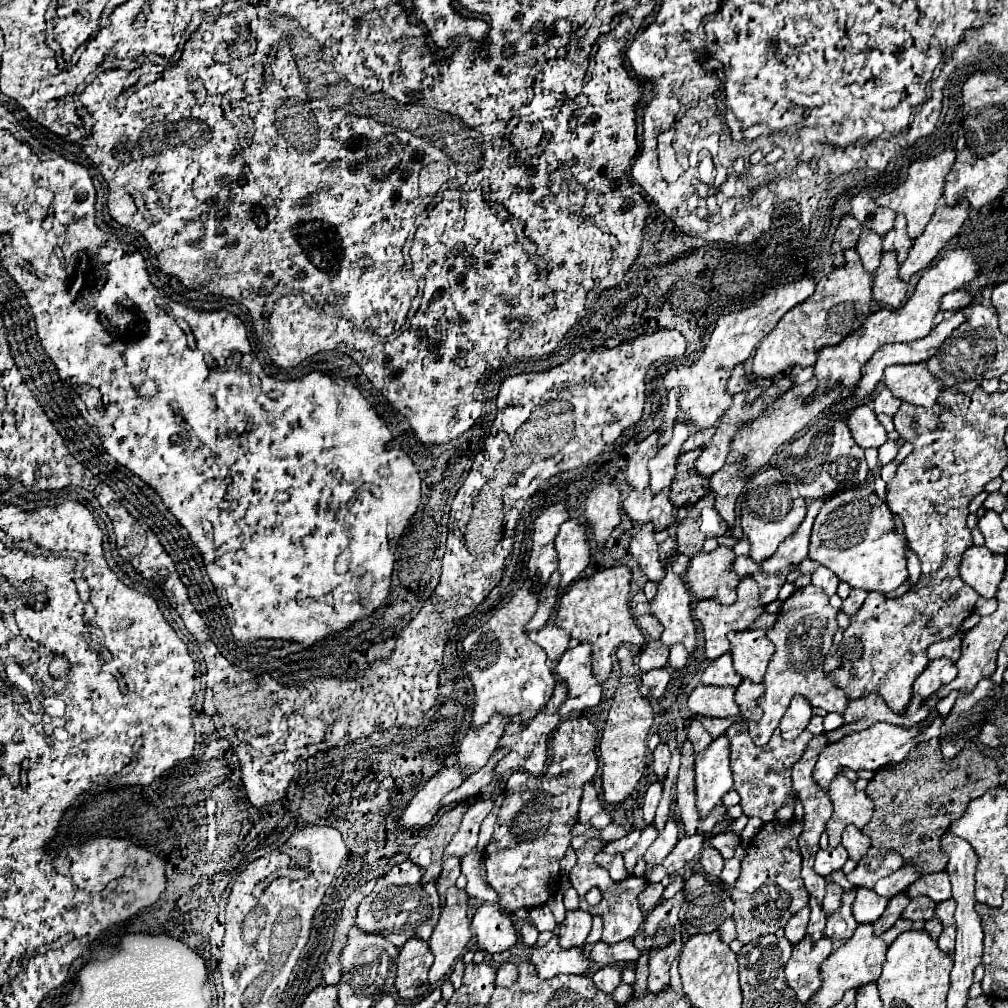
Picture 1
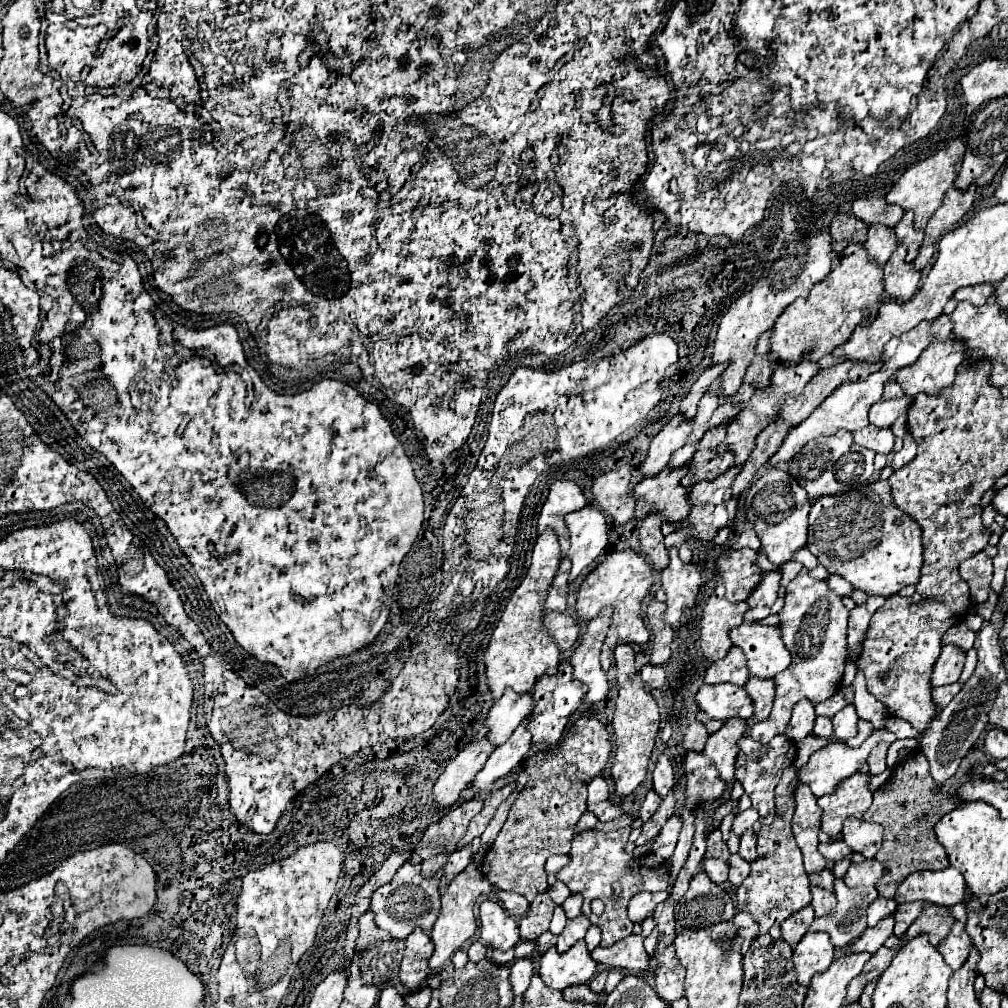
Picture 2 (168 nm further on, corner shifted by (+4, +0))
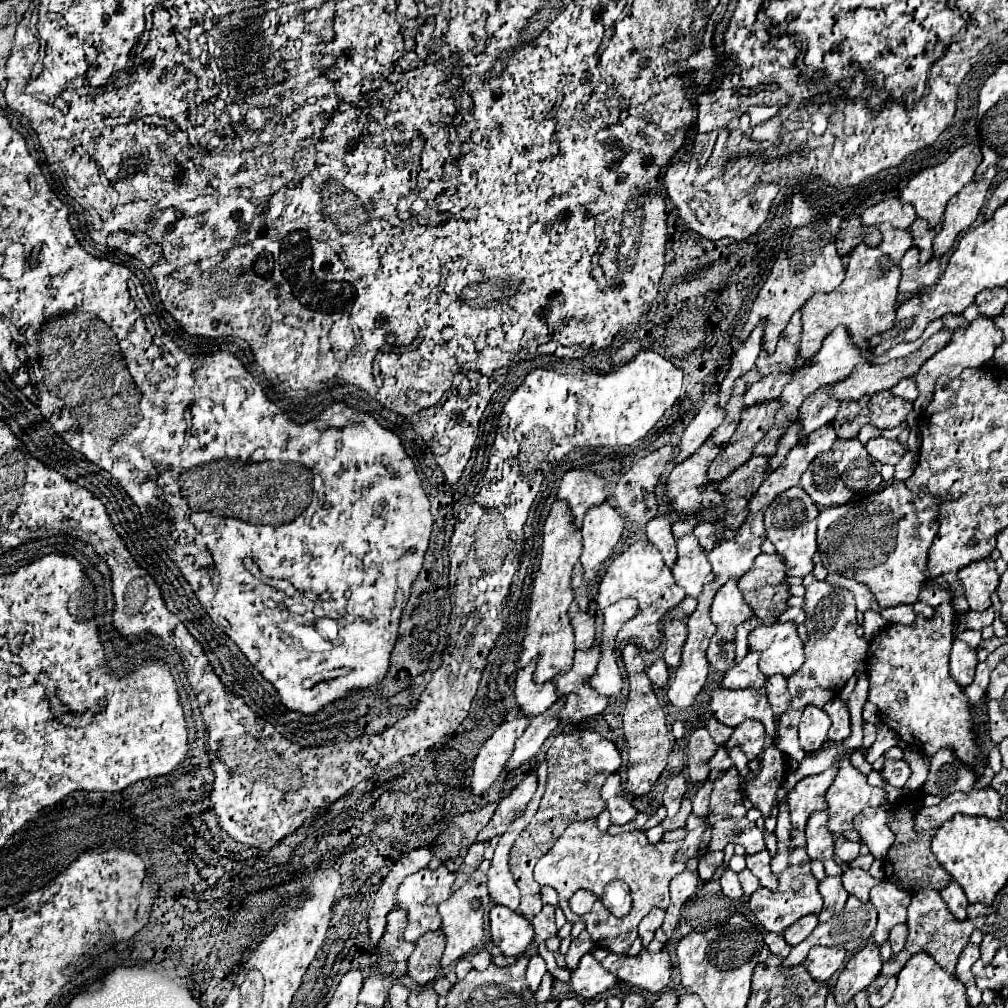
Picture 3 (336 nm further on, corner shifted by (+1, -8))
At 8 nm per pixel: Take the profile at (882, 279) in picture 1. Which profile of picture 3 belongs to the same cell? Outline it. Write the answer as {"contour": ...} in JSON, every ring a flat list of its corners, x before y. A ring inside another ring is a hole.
{"contour":[[913,246,905,252,901,264,901,294,921,294,933,288,939,280,939,260,931,258,925,266,919,266,919,250]]}

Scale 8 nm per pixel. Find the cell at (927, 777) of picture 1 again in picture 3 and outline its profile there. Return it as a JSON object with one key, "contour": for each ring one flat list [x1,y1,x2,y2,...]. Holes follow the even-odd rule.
{"contour":[[911,794,911,796,901,796,895,802,895,806,887,812,887,824,889,824,889,830,895,834,895,842,883,860,883,872,889,882,893,882,895,886,901,886,907,892,925,890,925,888,941,890,945,884,949,884,951,874,945,868,941,868,941,864,931,852,931,838,935,836,937,830,923,830,923,832,915,830,915,816,919,808,921,808,919,796]]}

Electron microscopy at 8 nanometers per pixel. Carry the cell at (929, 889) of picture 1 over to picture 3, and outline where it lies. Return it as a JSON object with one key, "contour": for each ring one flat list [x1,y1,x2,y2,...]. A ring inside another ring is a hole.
{"contour":[[951,880,939,894,941,894,941,898,945,900,949,912,951,912,957,920,965,920,965,918,967,918,965,908,969,906,969,902,965,902,965,892,961,890,961,886,959,886,955,880]]}

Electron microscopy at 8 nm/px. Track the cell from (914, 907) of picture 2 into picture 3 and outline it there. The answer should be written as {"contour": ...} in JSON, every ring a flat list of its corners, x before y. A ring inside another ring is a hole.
{"contour":[[897,924,897,926,891,930,891,934,889,934,889,944,891,944,891,948,893,948,893,954,897,954,897,952,905,946,905,942,907,942,907,932,909,932,907,924]]}

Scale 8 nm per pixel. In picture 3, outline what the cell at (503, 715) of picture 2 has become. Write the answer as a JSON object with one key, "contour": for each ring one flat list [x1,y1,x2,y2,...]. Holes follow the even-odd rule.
{"contour":[[525,666,523,670,517,672,515,702,517,702,521,714,525,714,527,718,533,718,537,714,543,714,553,702,557,702,555,686,553,686,553,682,535,684,533,666]]}

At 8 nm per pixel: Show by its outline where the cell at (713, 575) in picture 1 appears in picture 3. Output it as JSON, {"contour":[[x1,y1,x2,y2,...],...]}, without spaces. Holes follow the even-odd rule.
{"contour":[[759,554,751,570,747,570,737,586,743,592,745,602,751,606,755,616,771,618,779,616,787,610,787,586,783,584,785,570,783,562,777,554]]}

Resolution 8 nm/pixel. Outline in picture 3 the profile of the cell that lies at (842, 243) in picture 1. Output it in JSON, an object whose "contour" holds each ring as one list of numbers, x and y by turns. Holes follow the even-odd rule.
{"contour":[[845,218,841,222,841,230,837,234,837,252,841,256,847,256,855,246,867,244,867,246,879,246,881,234,877,226,863,226,859,218]]}

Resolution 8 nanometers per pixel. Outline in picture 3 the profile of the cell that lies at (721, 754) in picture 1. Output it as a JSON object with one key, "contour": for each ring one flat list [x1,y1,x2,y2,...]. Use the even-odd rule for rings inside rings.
{"contour":[[745,720,743,724,735,726,733,734,725,742,725,750,731,752,733,748,741,748,749,760,755,760,761,750,765,748,765,728,757,720]]}

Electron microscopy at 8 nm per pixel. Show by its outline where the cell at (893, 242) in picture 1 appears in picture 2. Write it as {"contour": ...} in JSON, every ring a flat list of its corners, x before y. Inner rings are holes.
{"contour":[[906,212,904,218,900,220,900,224,894,228,896,236,898,236,898,242,908,246,908,256,906,256,908,262,914,262,914,258,918,256,922,238,924,238,924,230,916,230,914,224,912,224,912,220,914,220,914,214]]}

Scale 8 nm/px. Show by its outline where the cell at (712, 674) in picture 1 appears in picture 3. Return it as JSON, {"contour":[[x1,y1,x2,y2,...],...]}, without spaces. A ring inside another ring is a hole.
{"contour":[[749,652,739,664,735,664,725,676,721,678,721,688,729,690,743,690,743,688,763,688,765,676,757,670,757,654]]}

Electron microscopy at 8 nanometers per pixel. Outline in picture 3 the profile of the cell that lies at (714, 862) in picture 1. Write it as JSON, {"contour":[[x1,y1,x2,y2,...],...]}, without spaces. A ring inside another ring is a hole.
{"contour":[[725,870,725,872,721,874,721,878,719,878,719,884,721,884,723,892,725,892,729,898,733,898,733,900,737,900,737,898,743,896,739,878,737,878,737,874,735,874,733,870]]}

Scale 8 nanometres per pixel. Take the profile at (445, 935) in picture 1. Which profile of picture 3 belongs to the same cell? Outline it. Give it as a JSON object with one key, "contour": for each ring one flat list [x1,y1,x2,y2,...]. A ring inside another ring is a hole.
{"contour":[[473,872,471,878,451,894,449,900,439,904,439,914,441,914,441,932,445,934,445,952,441,958,441,968,447,970,451,968,459,958,469,954,481,940,483,940,483,912,485,906,491,902,487,890,485,890,485,874,483,872]]}

